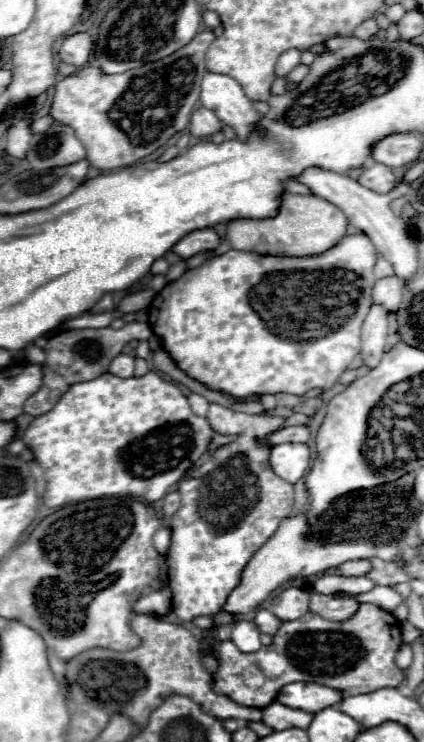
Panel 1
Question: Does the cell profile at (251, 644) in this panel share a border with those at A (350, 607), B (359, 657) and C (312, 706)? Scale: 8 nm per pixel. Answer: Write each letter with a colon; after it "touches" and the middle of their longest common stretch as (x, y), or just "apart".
A: apart
B: touches (242, 650)
C: apart

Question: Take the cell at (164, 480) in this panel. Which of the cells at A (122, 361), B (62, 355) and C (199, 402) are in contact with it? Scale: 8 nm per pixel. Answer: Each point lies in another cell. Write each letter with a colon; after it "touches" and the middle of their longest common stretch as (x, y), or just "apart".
A: touches (120, 376)
B: touches (67, 391)
C: touches (191, 408)

